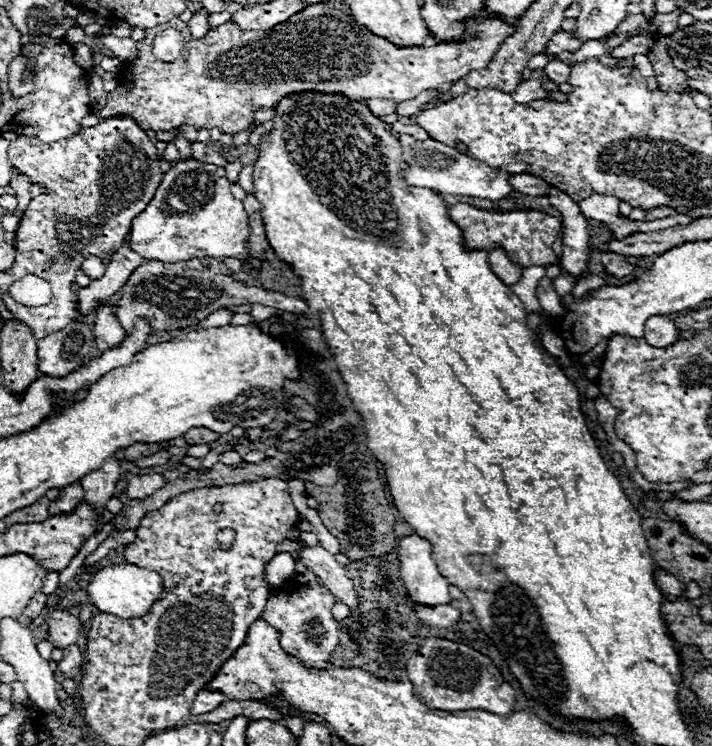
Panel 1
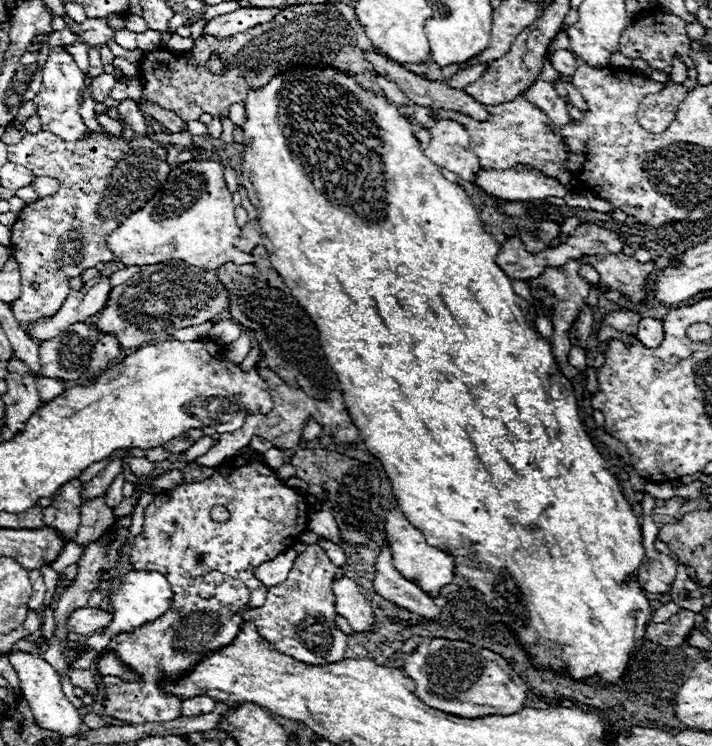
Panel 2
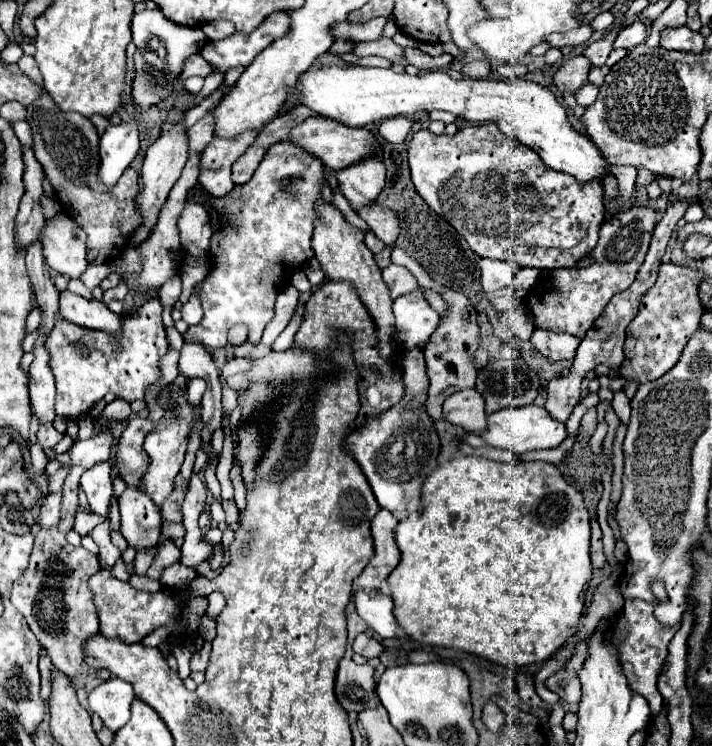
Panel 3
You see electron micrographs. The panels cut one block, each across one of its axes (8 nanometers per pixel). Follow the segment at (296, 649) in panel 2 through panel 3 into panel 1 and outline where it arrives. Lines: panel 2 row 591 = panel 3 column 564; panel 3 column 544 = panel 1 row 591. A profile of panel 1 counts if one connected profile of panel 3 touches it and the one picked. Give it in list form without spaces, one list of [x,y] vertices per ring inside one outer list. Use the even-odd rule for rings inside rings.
[[[308,570],[306,574],[292,576],[276,594],[270,596],[260,620],[276,628],[280,646],[286,654],[294,656],[308,668],[326,668],[334,648],[340,642],[340,624],[330,614],[334,604],[336,598],[330,590],[326,590],[322,580]]]

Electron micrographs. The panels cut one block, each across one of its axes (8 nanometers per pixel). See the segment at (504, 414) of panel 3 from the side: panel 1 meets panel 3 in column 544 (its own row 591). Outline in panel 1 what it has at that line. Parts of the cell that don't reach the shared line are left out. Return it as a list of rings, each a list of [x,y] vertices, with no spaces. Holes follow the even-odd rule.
[[[416,534],[402,536],[398,546],[398,560],[400,578],[404,580],[404,586],[410,592],[412,600],[426,606],[450,604],[450,584],[438,572],[430,556],[430,544],[424,538]]]

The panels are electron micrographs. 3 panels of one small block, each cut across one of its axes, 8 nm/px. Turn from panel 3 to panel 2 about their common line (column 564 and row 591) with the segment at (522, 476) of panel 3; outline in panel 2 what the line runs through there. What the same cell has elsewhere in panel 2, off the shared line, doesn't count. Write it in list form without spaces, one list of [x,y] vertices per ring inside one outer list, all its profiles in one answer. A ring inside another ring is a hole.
[[[332,66],[286,70],[272,76],[272,80],[262,88],[250,88],[244,108],[246,122],[242,124],[244,156],[240,184],[246,188],[248,200],[258,210],[262,234],[272,242],[274,258],[270,258],[270,262],[290,288],[292,296],[316,324],[328,366],[338,376],[346,410],[368,452],[382,462],[400,510],[408,522],[426,536],[430,546],[446,550],[454,556],[456,574],[464,576],[472,588],[486,596],[486,602],[500,612],[504,624],[516,632],[520,644],[532,652],[532,660],[536,660],[540,668],[568,668],[576,680],[598,674],[602,680],[618,684],[618,680],[624,678],[628,662],[632,660],[630,652],[642,646],[644,626],[652,616],[644,590],[640,590],[636,582],[624,582],[624,578],[636,572],[644,560],[640,524],[628,500],[620,492],[614,474],[608,470],[608,462],[586,434],[574,394],[570,392],[566,400],[550,398],[548,390],[552,384],[564,384],[568,390],[572,390],[572,384],[558,372],[550,342],[534,330],[528,316],[530,304],[514,292],[512,280],[496,264],[500,244],[490,232],[486,232],[472,200],[462,186],[444,178],[442,168],[426,158],[414,136],[410,120],[398,112],[398,106],[384,94],[364,90],[352,72],[340,72]],[[508,524],[520,528],[520,544],[506,544]]]

